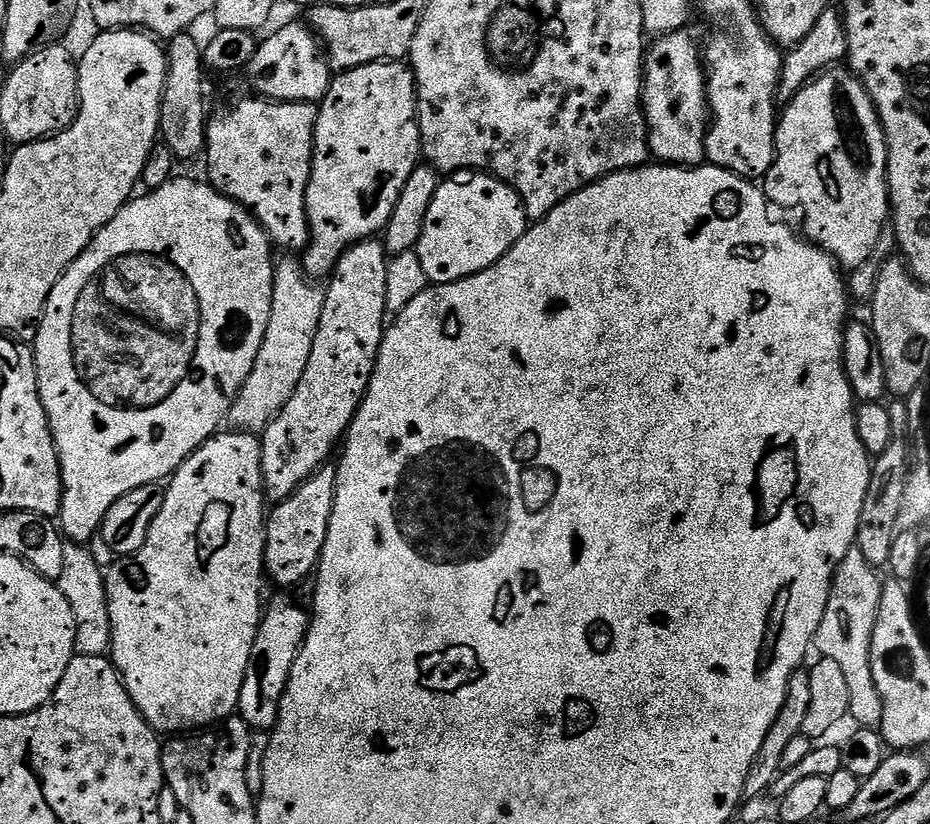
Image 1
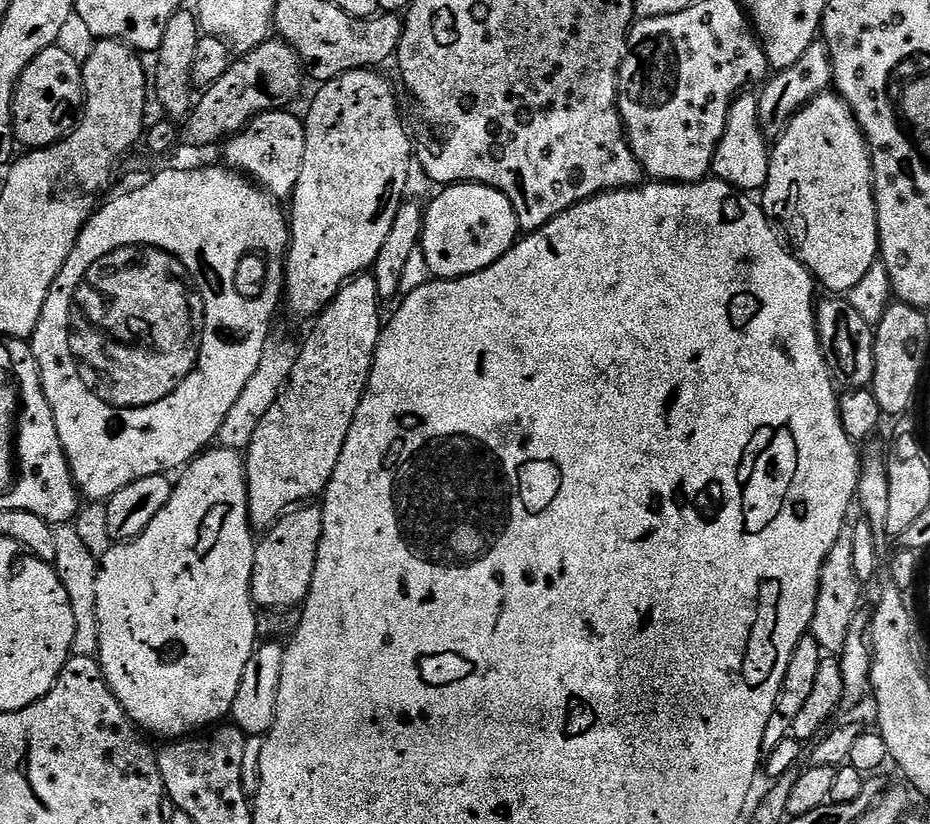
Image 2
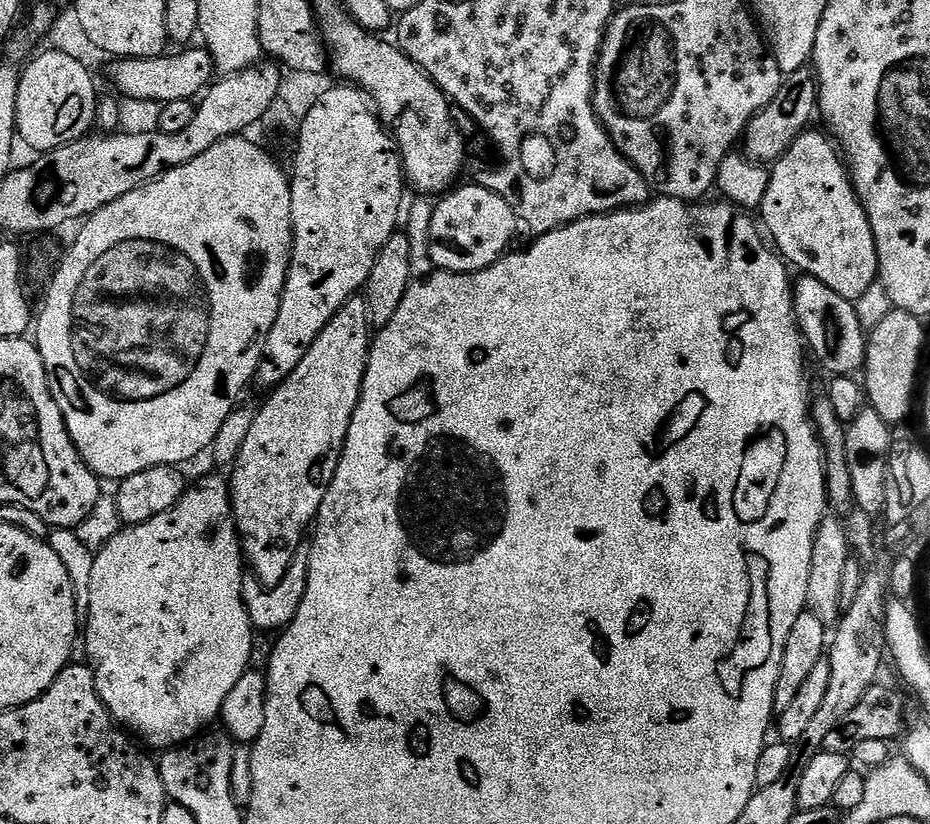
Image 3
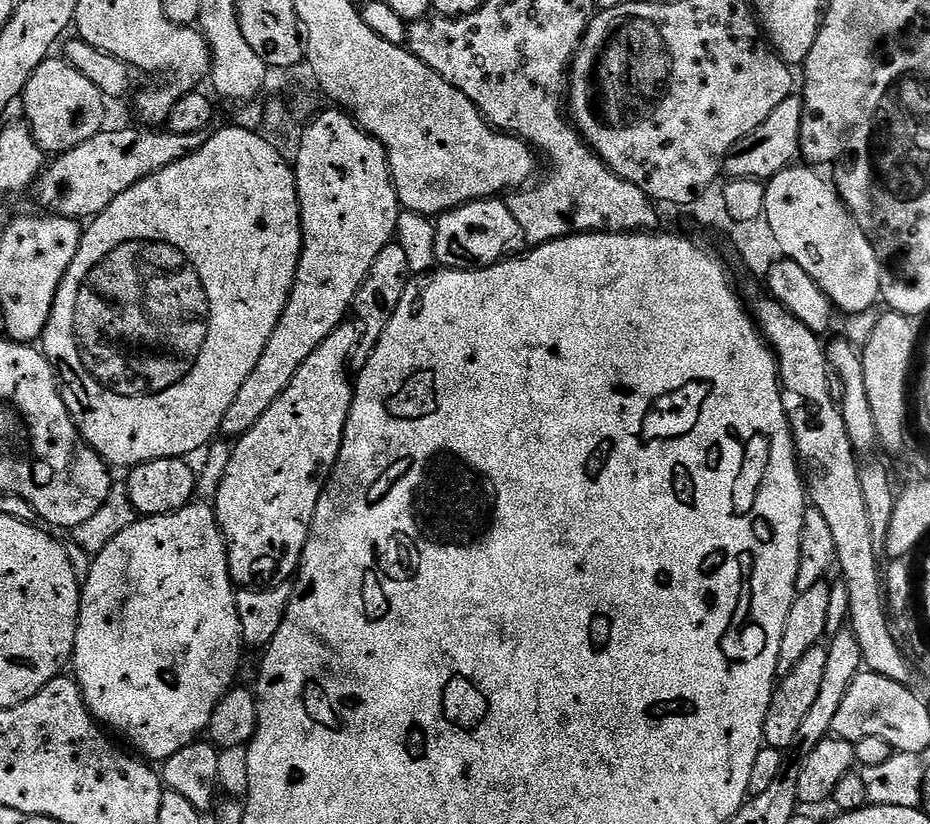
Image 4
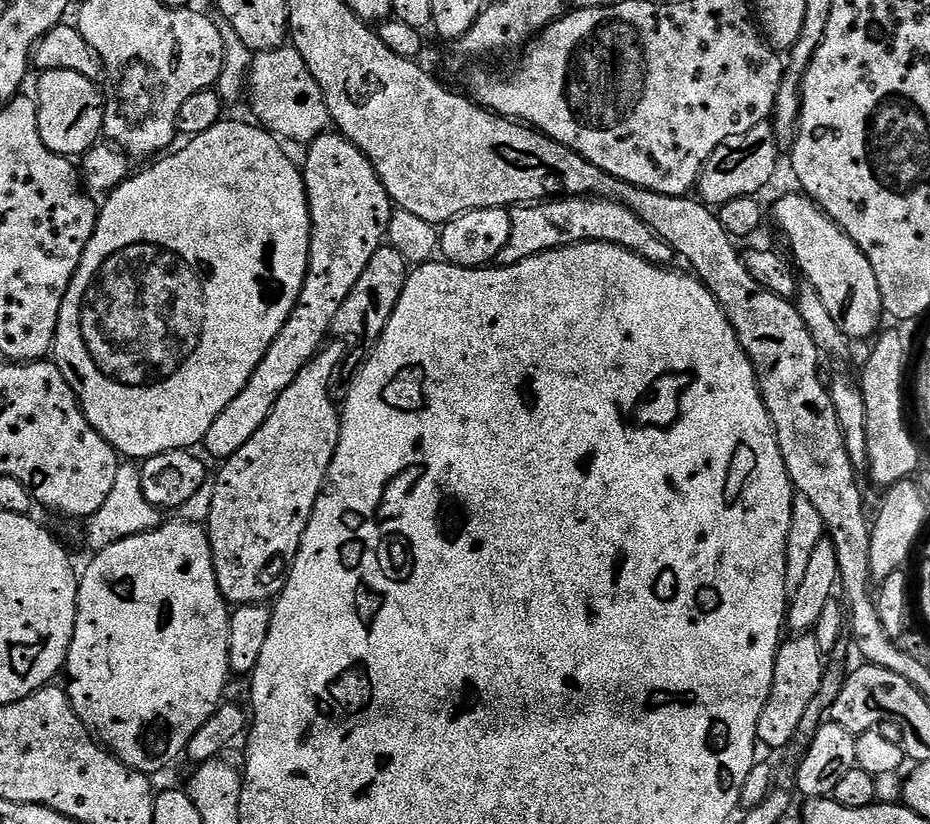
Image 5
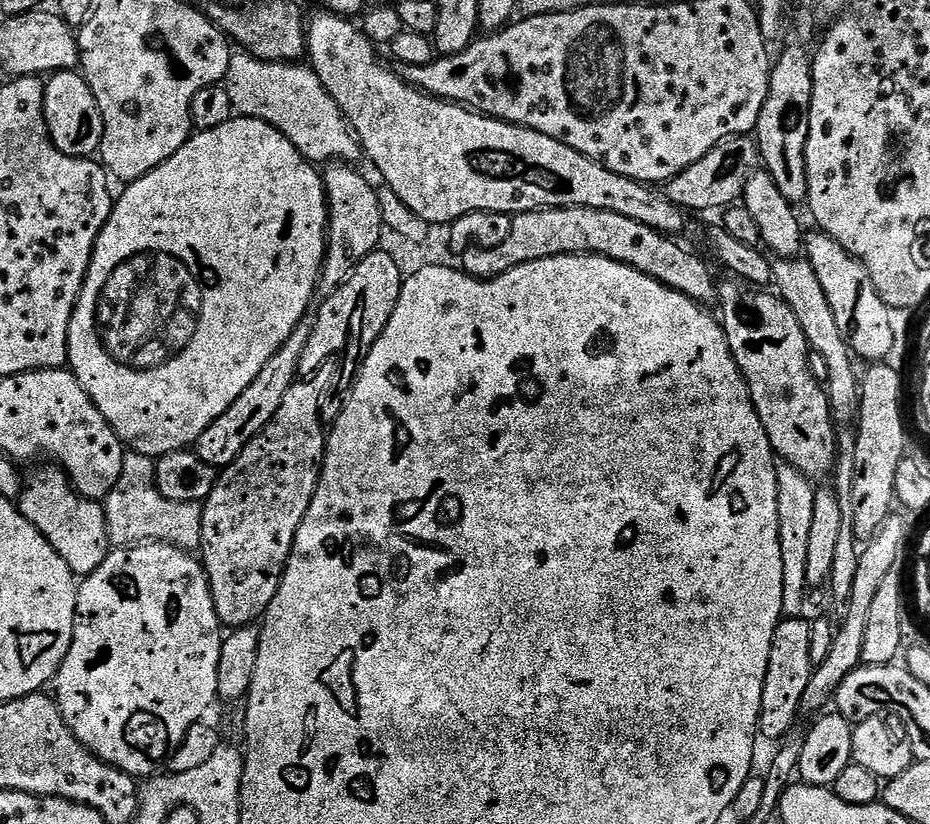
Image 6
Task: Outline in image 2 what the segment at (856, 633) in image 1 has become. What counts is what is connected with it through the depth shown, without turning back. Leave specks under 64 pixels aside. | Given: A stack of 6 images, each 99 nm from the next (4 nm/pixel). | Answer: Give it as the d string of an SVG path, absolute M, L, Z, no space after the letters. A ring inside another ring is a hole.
M845 530L838 534L834 546L826 554L826 562L822 566L820 585L818 586L818 602L814 606L814 618L810 635L816 639L818 646L825 653L839 654L846 642L846 634L854 622L856 613L861 611L860 604L861 580L854 574L854 542L851 531Z

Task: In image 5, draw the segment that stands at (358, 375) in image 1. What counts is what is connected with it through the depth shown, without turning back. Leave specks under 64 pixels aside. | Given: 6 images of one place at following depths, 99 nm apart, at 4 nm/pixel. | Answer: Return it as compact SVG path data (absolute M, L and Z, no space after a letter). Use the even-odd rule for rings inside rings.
M332 343L321 348L298 374L298 378L286 386L282 398L274 402L274 410L270 418L262 422L258 434L254 434L254 438L250 438L250 442L246 442L238 454L223 461L221 468L224 469L216 476L216 489L212 492L212 505L208 508L206 531L220 593L229 605L264 604L279 596L288 581L292 563L296 561L302 534L324 488L324 479L328 476L340 437L340 412L337 401L336 404L332 401L328 383L344 356L344 348L340 345L343 343Z

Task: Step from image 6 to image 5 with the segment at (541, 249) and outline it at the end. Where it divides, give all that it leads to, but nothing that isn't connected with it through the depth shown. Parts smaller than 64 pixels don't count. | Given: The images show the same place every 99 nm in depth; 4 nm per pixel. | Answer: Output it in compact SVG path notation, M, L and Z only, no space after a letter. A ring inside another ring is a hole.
M570 196L567 198L552 198L547 202L533 202L527 206L516 206L511 209L510 218L510 242L497 254L495 263L500 266L514 266L526 258L534 258L543 252L549 252L555 248L565 248L571 244L621 244L626 250L638 254L643 260L661 266L671 265L674 260L672 248L638 214L634 214L625 204L619 204L613 200L599 198L585 198L582 196Z

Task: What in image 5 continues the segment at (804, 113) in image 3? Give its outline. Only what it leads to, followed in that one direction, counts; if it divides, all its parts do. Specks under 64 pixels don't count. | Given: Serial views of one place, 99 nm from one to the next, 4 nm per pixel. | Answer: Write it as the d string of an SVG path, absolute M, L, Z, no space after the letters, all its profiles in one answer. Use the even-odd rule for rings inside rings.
M768 122L754 126L754 130L746 130L746 134L734 134L734 138L726 138L726 142L722 142L722 146L718 146L714 154L710 154L702 170L698 181L699 199L709 206L719 206L728 204L732 200L745 201L755 197L757 195L755 192L762 191L775 178L776 167L780 164L780 152L782 145L776 140L771 123Z

